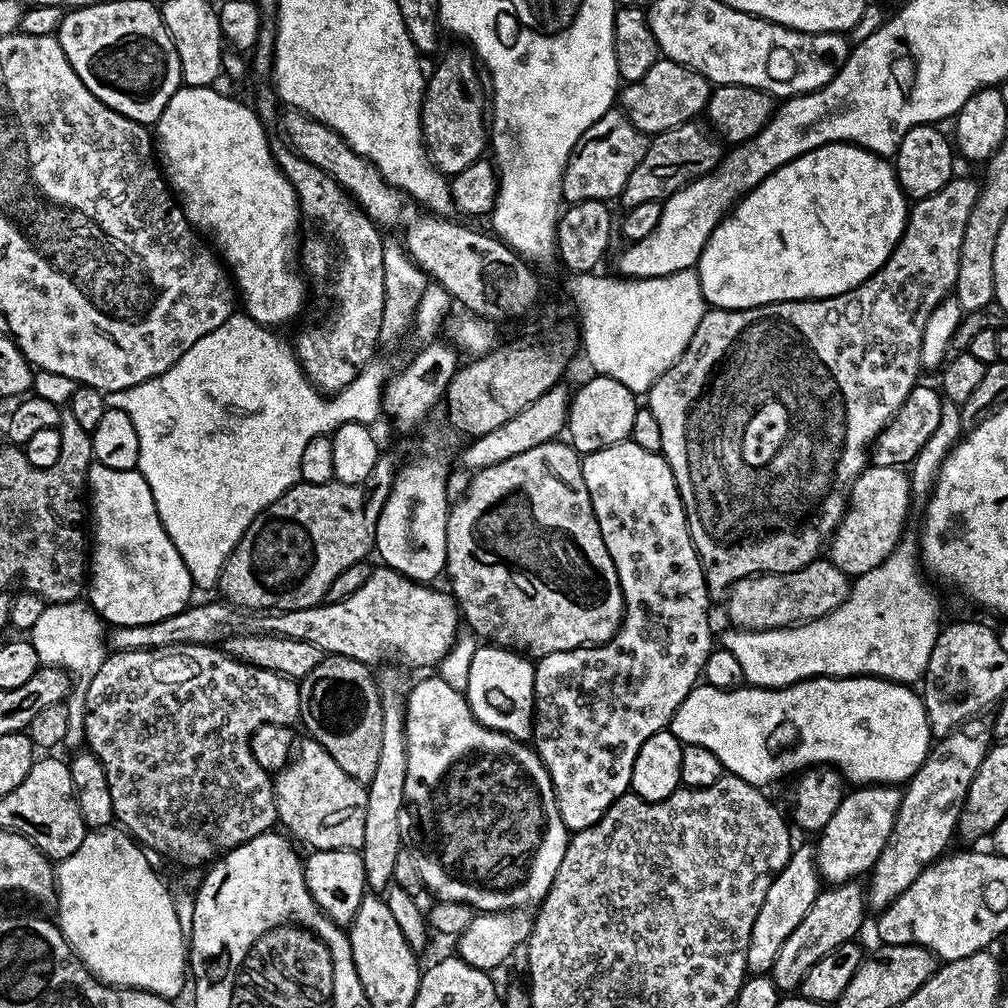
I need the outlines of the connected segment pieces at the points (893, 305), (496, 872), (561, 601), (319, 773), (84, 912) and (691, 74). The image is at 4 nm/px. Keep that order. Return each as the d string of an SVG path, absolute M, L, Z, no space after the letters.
M953 178L948 181L946 186L942 186L942 190L938 190L934 194L930 194L926 198L915 201L909 207L908 221L904 227L904 233L900 236L900 241L894 246L894 250L890 254L890 258L882 265L876 273L868 280L852 288L848 292L843 292L837 296L830 298L822 298L821 300L783 300L777 304L763 304L757 308L743 308L742 310L730 310L729 308L712 308L705 311L702 322L698 322L698 326L694 330L694 338L690 338L690 342L686 346L684 353L676 359L670 366L670 370L666 370L662 374L662 378L658 378L654 382L654 386L648 389L646 393L646 407L654 414L654 419L658 422L658 431L662 433L662 453L665 462L670 466L670 470L674 474L674 482L680 491L680 497L684 503L686 510L686 518L688 519L688 529L690 530L690 538L696 547L696 553L700 556L700 565L704 571L704 577L708 583L709 593L720 594L727 593L734 582L738 582L747 576L761 576L764 572L793 572L799 568L806 567L810 562L821 559L822 553L825 551L826 545L831 541L832 534L836 527L840 525L840 519L844 517L844 510L848 503L849 489L852 483L858 478L858 474L863 472L869 463L870 448L869 445L875 441L877 434L886 427L892 420L892 415L900 409L902 402L906 402L906 398L910 394L910 390L916 387L918 377L916 375L922 372L920 367L920 351L922 350L922 330L926 330L926 322L930 318L930 314L934 314L937 306L943 300L949 299L950 293L955 289L956 279L958 278L958 258L962 254L962 234L966 234L966 222L970 218L970 210L974 206L974 202L978 198L981 185L976 184L972 180L959 180Z
M428 674L425 680L409 687L404 701L404 737L406 738L406 790L405 801L416 811L416 820L424 831L424 853L419 853L418 870L422 874L422 882L429 893L433 892L437 901L468 904L477 913L511 912L513 909L531 909L539 905L544 895L550 890L554 878L558 874L558 866L562 866L562 858L568 849L570 833L562 822L560 804L556 800L556 791L552 785L546 766L540 761L535 747L523 740L515 740L507 732L499 732L493 728L482 726L472 716L468 705L468 697L461 689L447 684L439 675Z
M557 438L546 442L542 446L534 446L534 450L526 450L526 454L514 454L514 458L506 458L506 462L498 462L494 466L486 466L480 469L471 477L472 481L468 484L468 489L460 496L460 501L453 503L448 509L448 521L446 522L446 577L452 583L450 587L451 595L454 597L462 617L463 623L468 624L473 633L481 641L487 642L489 645L497 648L506 648L515 650L522 656L529 658L539 658L542 656L549 656L555 652L562 650L574 650L575 648L583 648L585 645L591 646L593 644L604 644L607 640L612 639L612 635L620 629L620 622L624 619L624 599L622 598L622 590L618 582L618 574L614 570L614 562L610 558L610 550L606 550L606 542L602 542L602 530L598 526L598 518L594 514L594 506L590 502L590 494L586 490L586 481L582 478L582 470L580 469L580 461L582 459L581 453L577 452L572 447L571 443L565 442L563 439Z
M311 738L299 741L290 763L274 776L276 815L308 848L318 851L359 849L366 835L368 789L342 770L334 758Z
M113 826L111 828L97 828L85 831L82 846L78 846L78 850L74 850L74 854L70 854L66 859L59 861L55 865L54 905L56 904L56 916L54 915L54 920L60 932L66 938L66 942L76 953L77 958L104 983L118 988L141 988L159 996L176 998L176 995L184 988L184 976L186 980L190 972L190 944L182 934L182 927L179 926L178 914L175 913L173 893L168 892L167 886L160 881L160 876L152 869L152 864L148 861L147 855L149 856L149 853L129 833L125 832L123 827Z
M661 58L646 70L646 74L642 74L642 78L625 83L619 89L618 104L635 128L645 134L655 134L695 121L699 117L696 115L707 109L712 89L713 85L707 78L694 69Z

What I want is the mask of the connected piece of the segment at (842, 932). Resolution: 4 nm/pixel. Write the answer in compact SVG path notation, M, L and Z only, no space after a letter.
M859 883L833 884L825 887L814 898L814 906L806 910L806 918L794 926L794 934L786 938L770 973L777 989L784 994L790 994L799 989L810 966L814 966L822 955L828 954L836 946L857 939L860 927L864 924L866 913L866 892Z

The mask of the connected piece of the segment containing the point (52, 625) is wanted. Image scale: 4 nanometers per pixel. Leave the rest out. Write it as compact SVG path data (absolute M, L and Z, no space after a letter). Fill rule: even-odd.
M83 599L71 600L70 603L49 603L31 628L30 639L38 651L41 665L62 668L73 678L72 689L68 692L65 704L69 725L66 726L65 749L81 749L85 745L85 702L86 691L93 677L108 657L108 642L104 622Z

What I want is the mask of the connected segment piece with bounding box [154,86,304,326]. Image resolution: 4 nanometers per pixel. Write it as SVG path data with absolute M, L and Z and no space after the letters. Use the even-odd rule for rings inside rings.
M181 86L174 94L174 98L170 98L170 102L166 102L166 110L162 110L162 114L155 122L154 152L158 157L160 171L164 173L164 179L172 189L180 209L184 211L184 217L201 237L212 236L211 243L214 245L215 251L222 257L223 263L230 269L230 275L238 289L238 296L242 304L244 300L243 311L262 325L277 326L276 324L286 323L291 316L298 315L304 308L304 284L300 281L299 274L292 269L292 247L296 244L296 224L298 225L300 220L296 192L283 172L280 171L280 165L276 163L274 148L268 145L268 136L264 133L265 121L260 119L255 107L248 105L247 108L242 101L235 100L232 96L223 96L222 93L216 91L215 87L189 88Z

